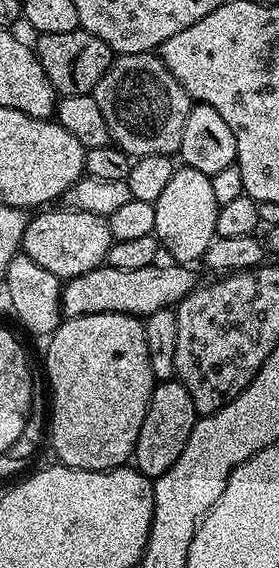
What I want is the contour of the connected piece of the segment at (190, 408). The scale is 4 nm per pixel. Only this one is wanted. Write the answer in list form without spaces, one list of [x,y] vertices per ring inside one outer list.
[[[160,380],[152,387],[152,395],[146,408],[146,416],[142,420],[142,428],[138,432],[135,469],[150,479],[163,476],[166,468],[182,456],[182,448],[186,448],[186,440],[190,440],[190,432],[194,432],[197,420],[194,400],[190,400],[190,392],[178,380]]]

